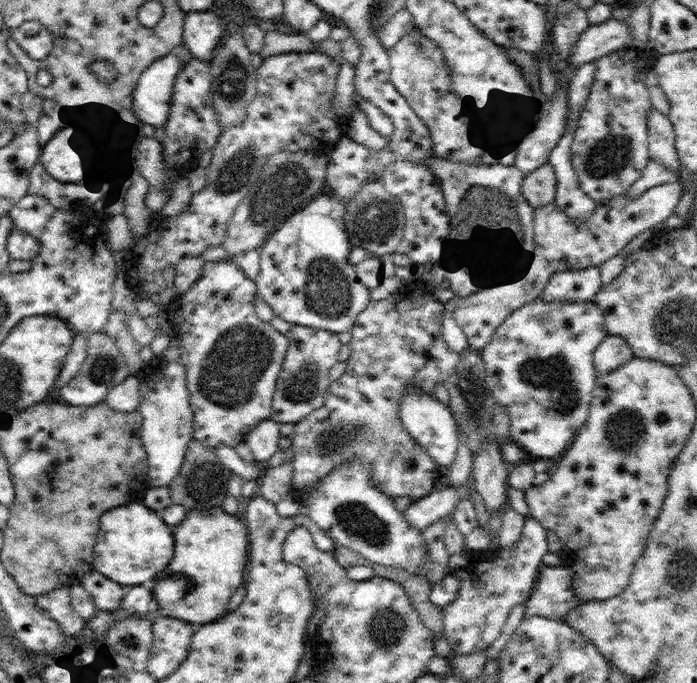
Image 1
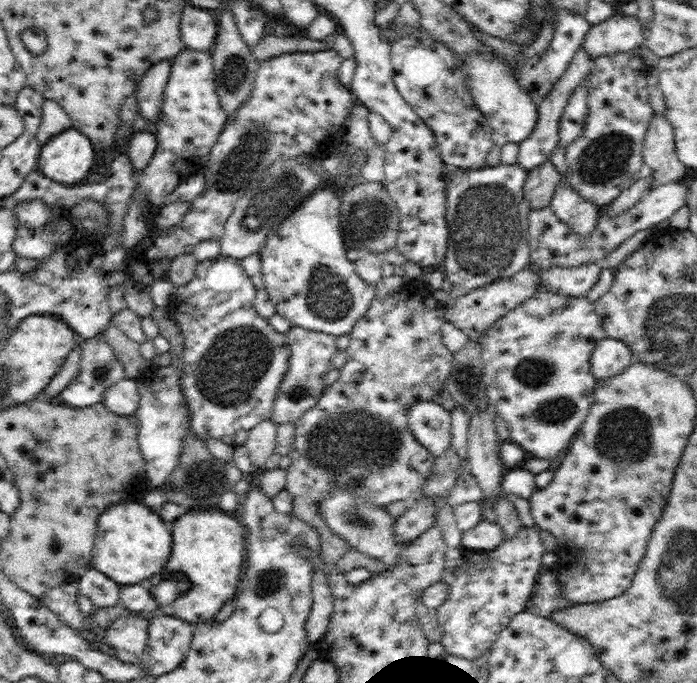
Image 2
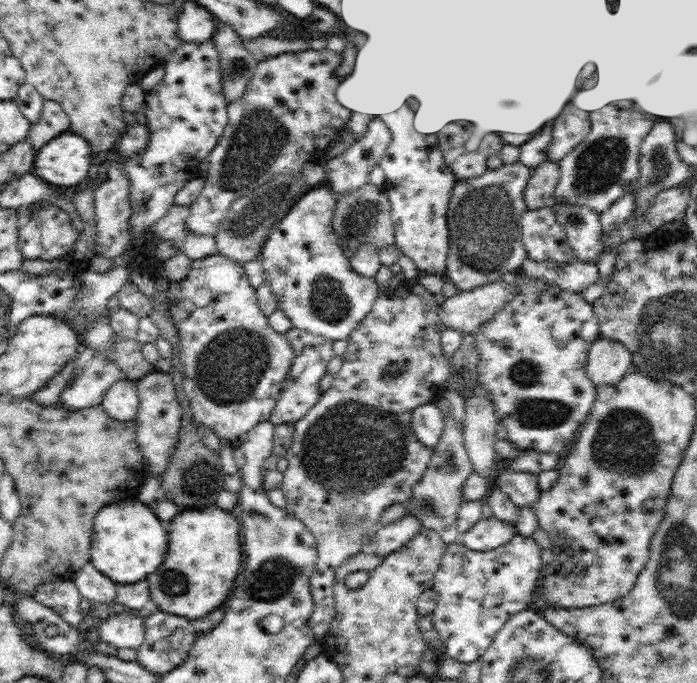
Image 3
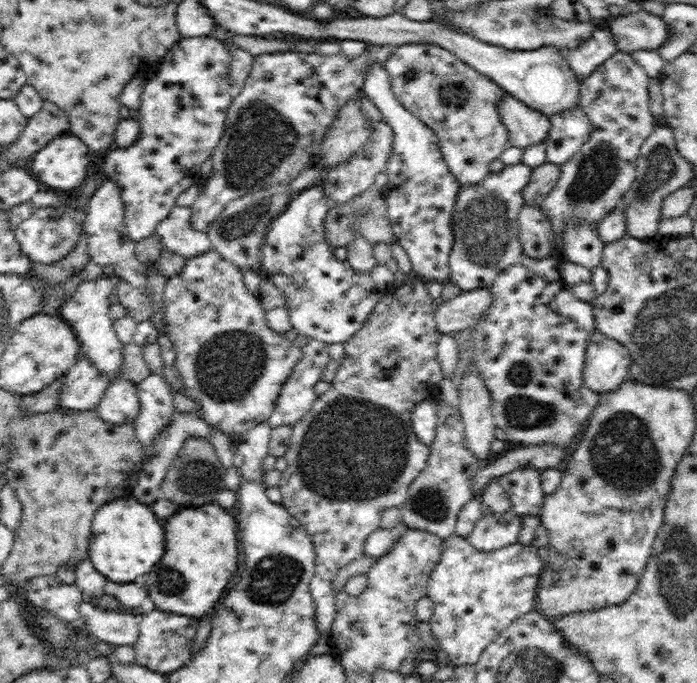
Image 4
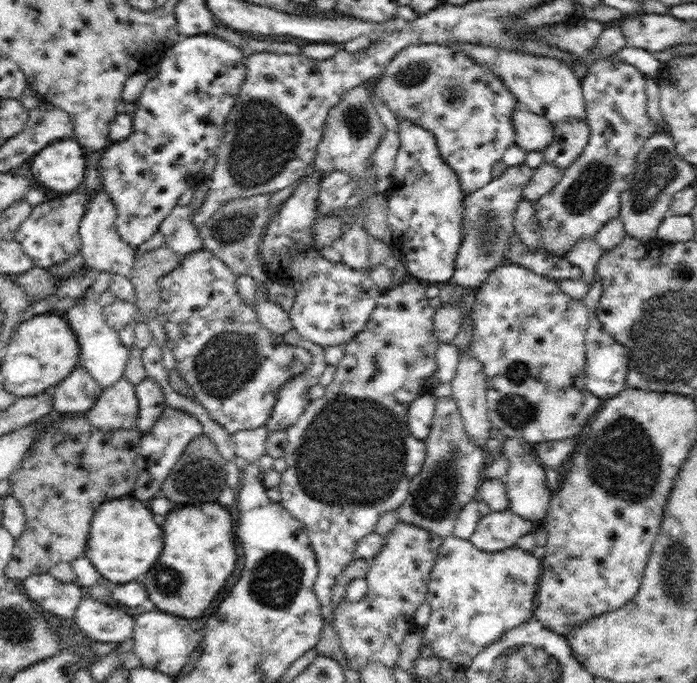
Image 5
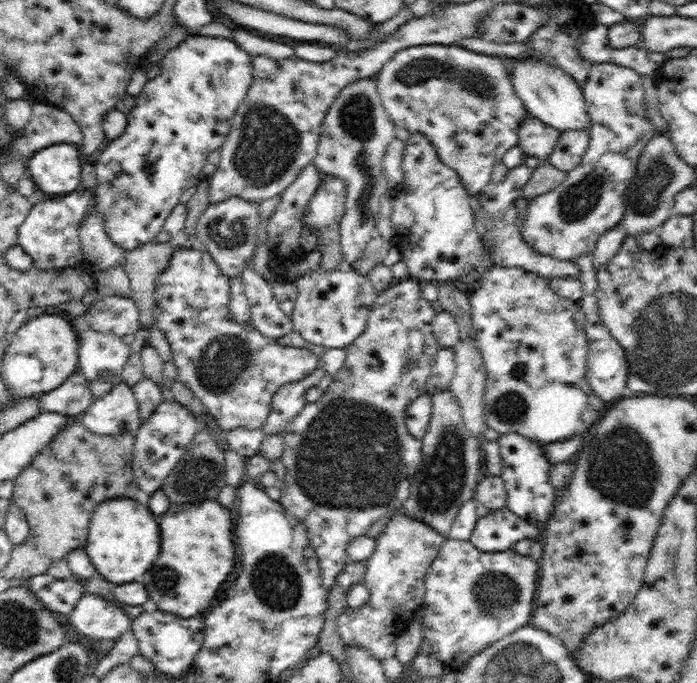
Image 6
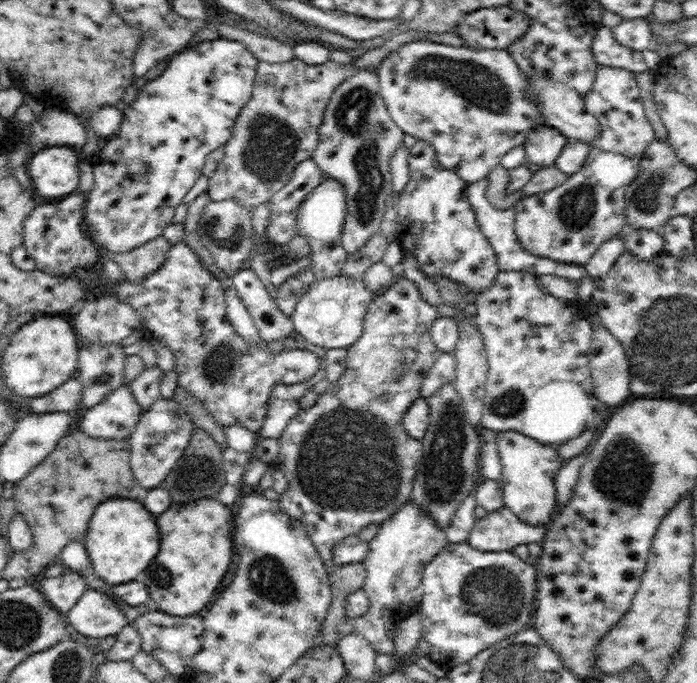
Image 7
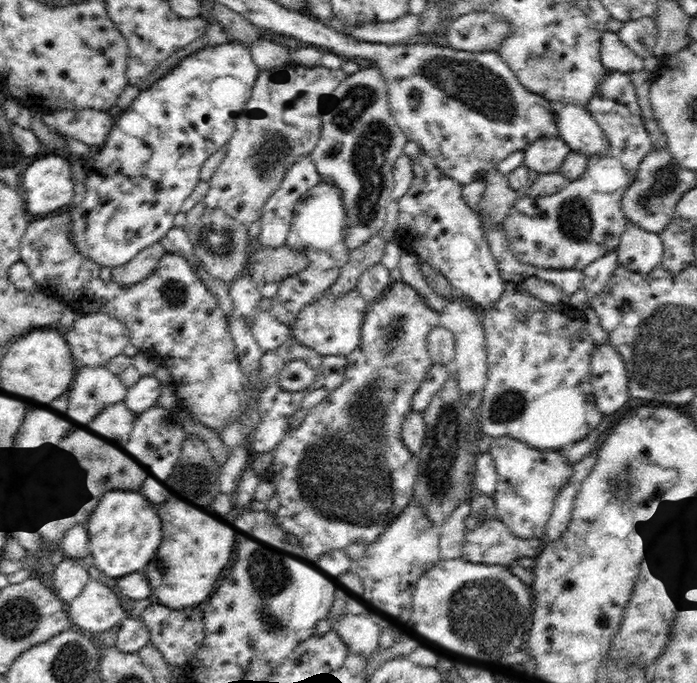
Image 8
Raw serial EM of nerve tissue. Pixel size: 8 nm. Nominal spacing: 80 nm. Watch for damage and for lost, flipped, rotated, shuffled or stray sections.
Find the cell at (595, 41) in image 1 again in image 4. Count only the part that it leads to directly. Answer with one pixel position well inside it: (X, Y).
(641, 31)

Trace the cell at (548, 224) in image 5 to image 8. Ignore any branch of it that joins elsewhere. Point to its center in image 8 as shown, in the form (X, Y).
(571, 230)

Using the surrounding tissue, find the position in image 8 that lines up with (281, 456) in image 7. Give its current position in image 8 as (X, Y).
(276, 466)

